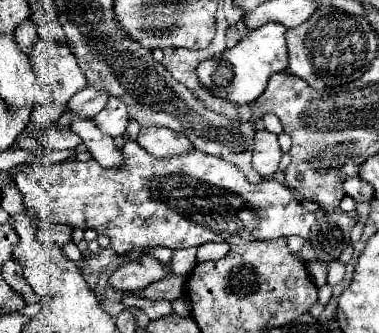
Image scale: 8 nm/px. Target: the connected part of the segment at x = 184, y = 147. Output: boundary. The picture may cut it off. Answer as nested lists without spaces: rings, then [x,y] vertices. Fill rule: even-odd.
[[[158,125],[140,129],[136,143],[156,157],[170,157],[170,155],[186,153],[192,149],[190,141],[182,133],[176,133],[172,129],[158,127]]]

